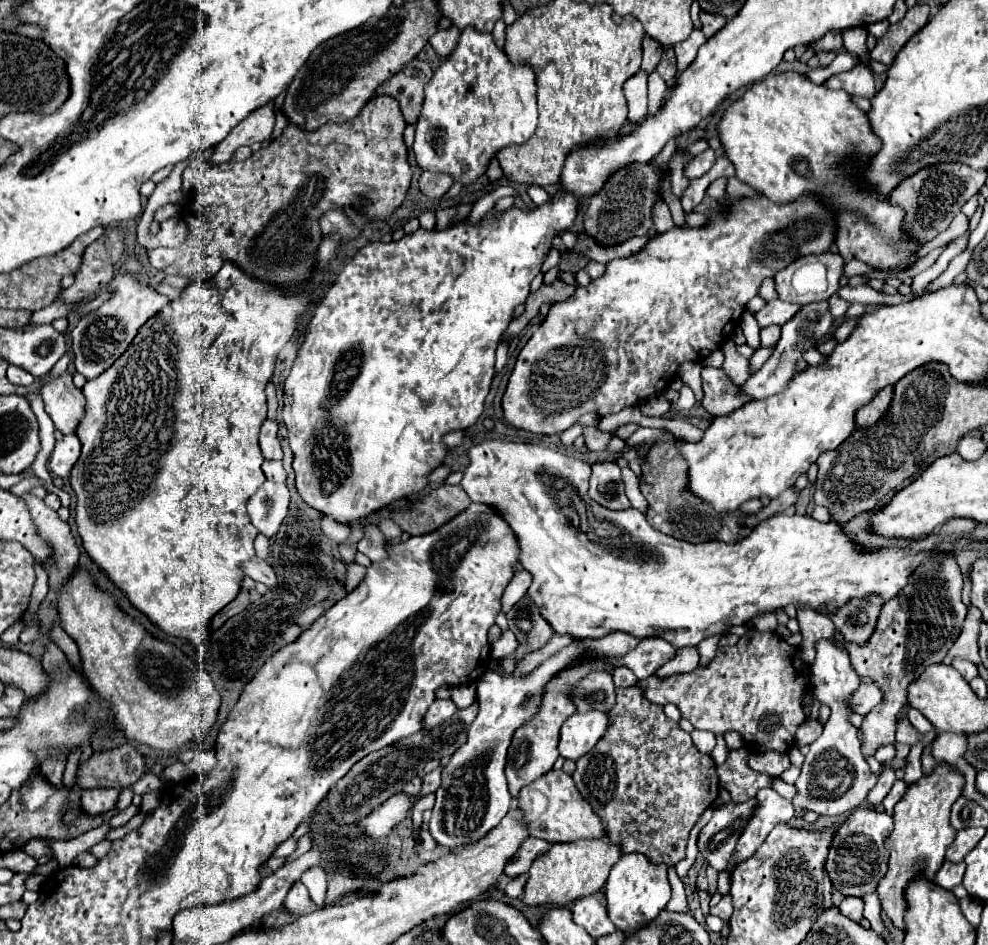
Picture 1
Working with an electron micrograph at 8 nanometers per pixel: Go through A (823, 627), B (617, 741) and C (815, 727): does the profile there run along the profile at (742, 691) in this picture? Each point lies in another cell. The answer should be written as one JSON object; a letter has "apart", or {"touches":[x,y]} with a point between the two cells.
{"A":{"touches":[800,656]},"B":{"touches":[648,698]},"C":{"touches":[797,730]}}

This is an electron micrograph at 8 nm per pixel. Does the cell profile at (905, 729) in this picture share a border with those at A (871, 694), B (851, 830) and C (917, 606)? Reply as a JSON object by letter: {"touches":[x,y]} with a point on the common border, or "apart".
{"A":"apart","B":"apart","C":{"touches":[895,731]}}

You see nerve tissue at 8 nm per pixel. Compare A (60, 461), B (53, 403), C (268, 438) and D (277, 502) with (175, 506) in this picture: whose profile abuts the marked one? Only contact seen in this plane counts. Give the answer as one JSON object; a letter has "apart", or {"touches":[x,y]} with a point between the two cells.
{"A":{"touches":[79,454]},"B":{"touches":[83,412]},"C":{"touches":[258,443]},"D":{"touches":[248,513]}}

